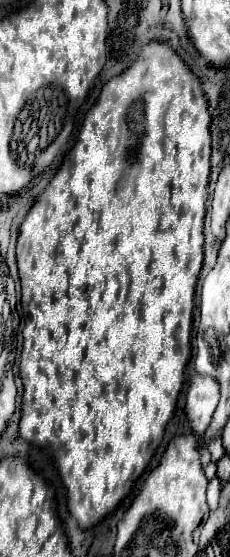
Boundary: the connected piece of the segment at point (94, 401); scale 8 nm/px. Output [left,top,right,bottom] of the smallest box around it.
[16,41,210,527]

